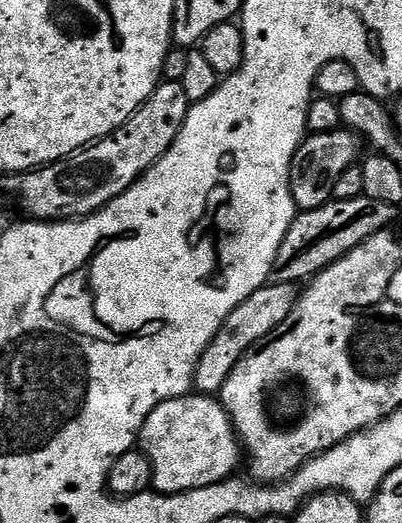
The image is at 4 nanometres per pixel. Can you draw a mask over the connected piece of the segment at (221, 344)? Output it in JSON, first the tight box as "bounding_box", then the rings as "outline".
{"bounding_box":[194,282,296,396],"outline":[[[268,282],[266,287],[257,289],[257,293],[253,293],[245,302],[237,305],[237,309],[229,313],[225,325],[221,325],[217,337],[213,337],[209,349],[205,349],[195,370],[194,390],[209,396],[222,392],[229,373],[233,373],[233,365],[241,361],[243,354],[252,345],[260,343],[269,333],[273,333],[273,329],[277,329],[277,325],[281,325],[281,321],[285,321],[285,317],[289,317],[296,298],[296,284]]]}

